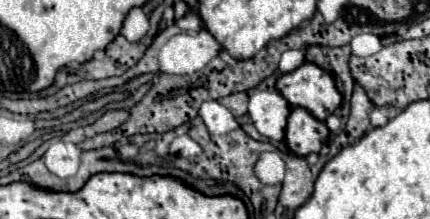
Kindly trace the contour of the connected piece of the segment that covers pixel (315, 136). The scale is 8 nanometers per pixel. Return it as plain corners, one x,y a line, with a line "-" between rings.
292,108
286,126
286,144
290,152
298,156
308,156
312,152
320,152
320,148
328,142
330,130
324,122
314,118
304,108

